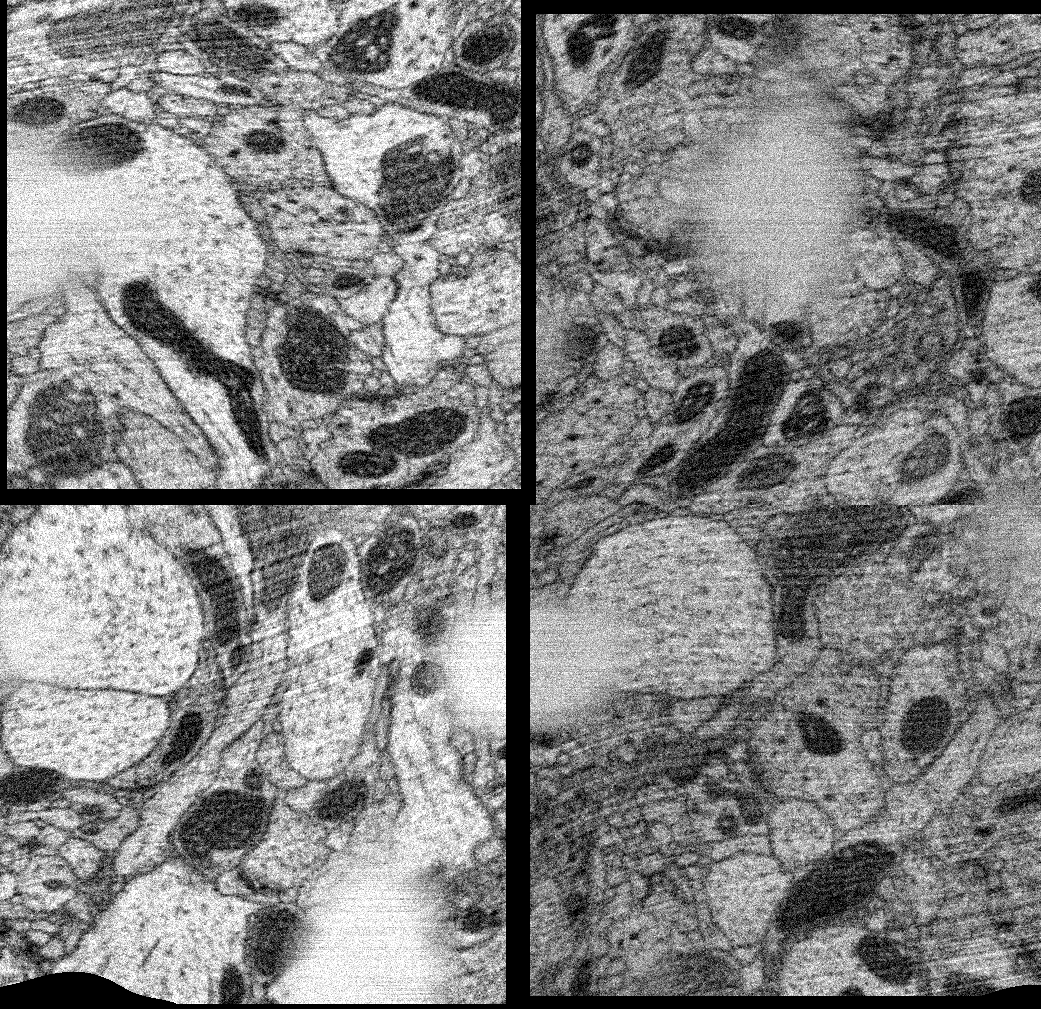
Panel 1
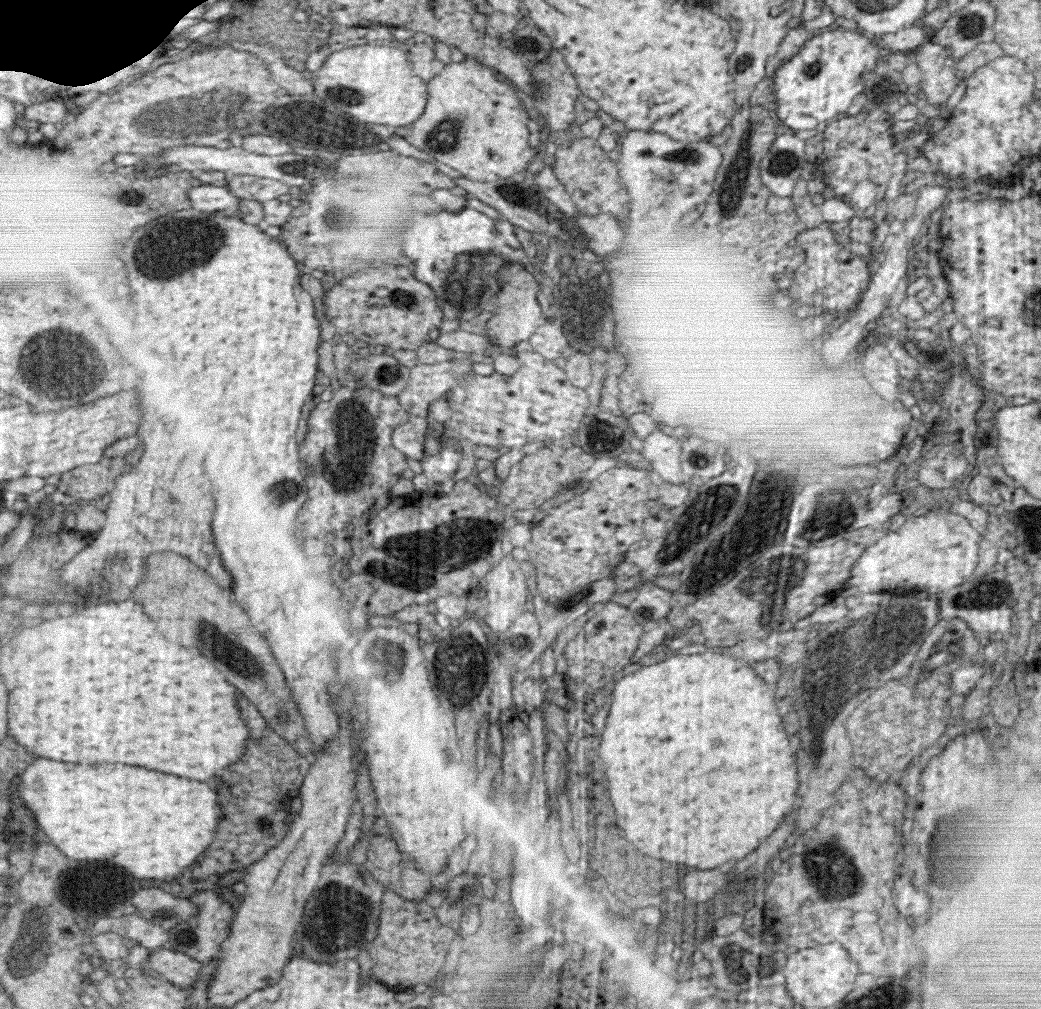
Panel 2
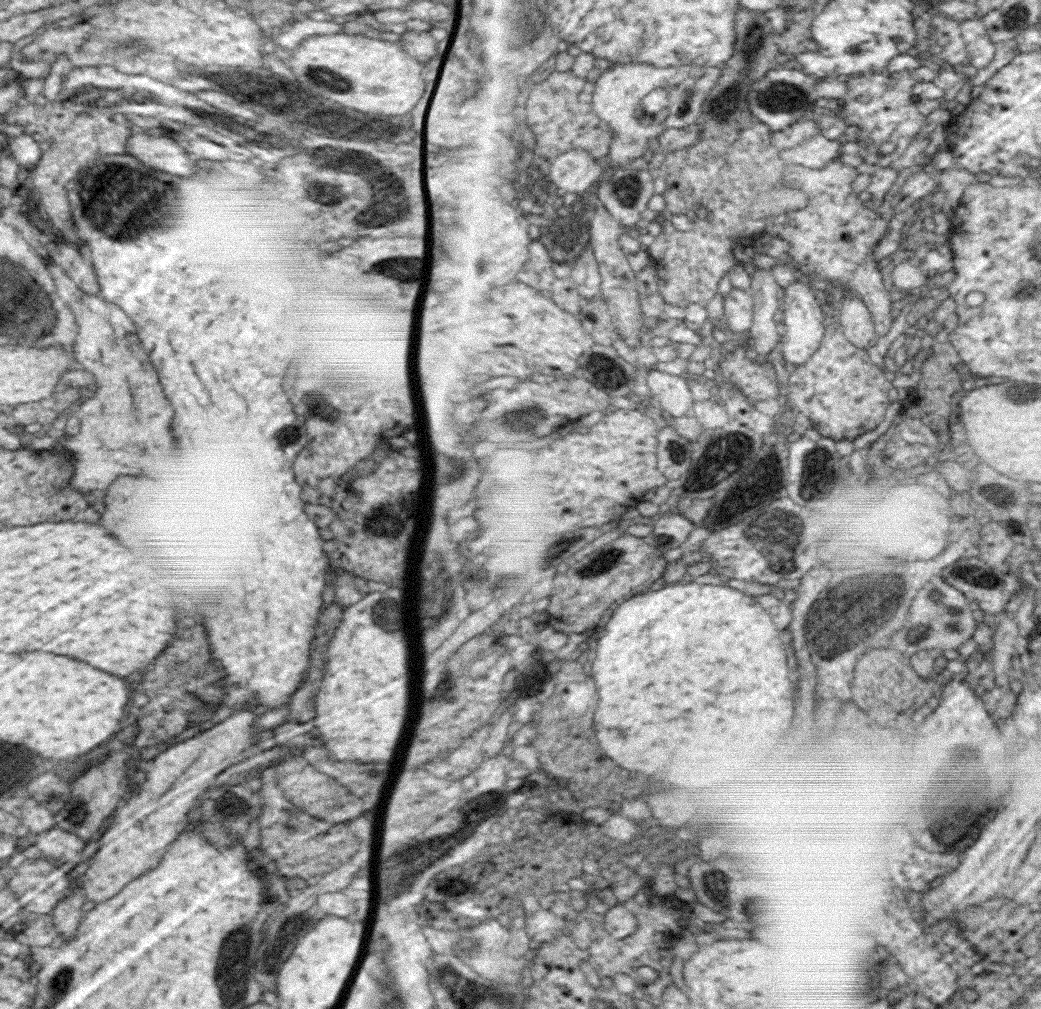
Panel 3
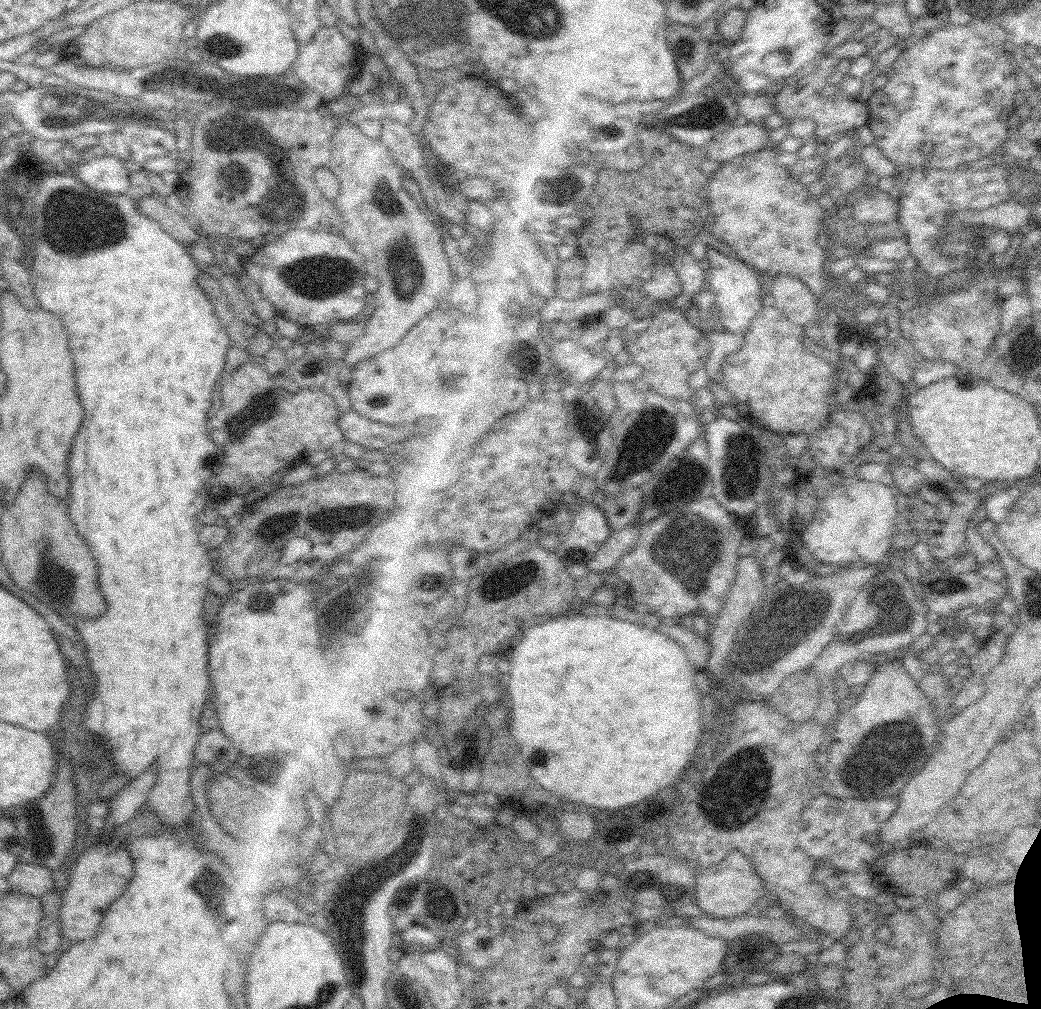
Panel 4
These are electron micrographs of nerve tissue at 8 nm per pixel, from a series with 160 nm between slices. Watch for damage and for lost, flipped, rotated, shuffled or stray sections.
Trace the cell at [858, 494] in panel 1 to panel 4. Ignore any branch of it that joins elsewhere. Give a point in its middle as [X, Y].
[854, 525]

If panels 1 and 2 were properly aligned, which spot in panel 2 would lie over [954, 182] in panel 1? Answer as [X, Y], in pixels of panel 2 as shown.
[945, 305]

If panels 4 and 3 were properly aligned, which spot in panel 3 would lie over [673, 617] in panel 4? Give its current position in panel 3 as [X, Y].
[766, 581]

